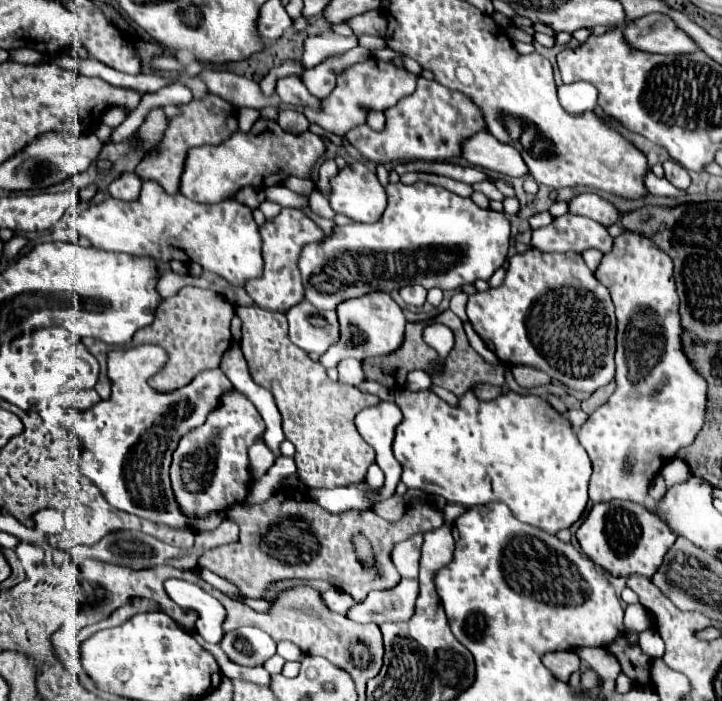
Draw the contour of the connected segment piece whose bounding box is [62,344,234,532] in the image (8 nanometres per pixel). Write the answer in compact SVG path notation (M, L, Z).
M154 344L112 350L108 354L108 378L112 380L110 400L102 400L84 412L70 410L62 426L74 430L80 438L82 474L100 488L104 498L112 494L116 484L114 508L166 526L210 532L222 524L224 512L208 514L204 520L182 514L178 502L174 502L168 468L178 440L192 428L202 426L208 414L220 404L220 398L234 390L234 386L230 386L230 380L216 368L202 372L182 390L160 394L148 386L148 379L160 371L167 360L162 346Z

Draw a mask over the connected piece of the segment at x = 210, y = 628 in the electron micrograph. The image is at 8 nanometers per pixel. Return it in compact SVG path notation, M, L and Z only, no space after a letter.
M170 578L166 584L166 592L168 596L182 608L190 608L198 614L196 620L196 632L212 644L220 644L220 640L224 638L224 630L222 624L226 620L226 610L224 606L210 596L208 592L204 592L202 588L198 588L196 584L184 582L184 580L174 580Z

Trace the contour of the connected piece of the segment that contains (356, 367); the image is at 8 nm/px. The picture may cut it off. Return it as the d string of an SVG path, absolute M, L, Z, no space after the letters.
M354 358L345 359L345 365L338 369L338 381L344 384L356 386L366 380L361 362Z

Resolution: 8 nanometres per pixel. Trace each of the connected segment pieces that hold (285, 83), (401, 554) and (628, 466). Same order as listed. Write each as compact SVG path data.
M286 76L286 78L280 78L276 82L276 94L280 96L282 102L288 102L288 104L306 104L310 108L318 108L320 100L314 98L306 86L300 82L298 76Z
M414 534L408 540L394 544L392 562L404 578L416 578L418 576L420 548L422 548L422 534Z
M624 230L614 238L614 246L604 254L594 276L602 282L612 296L618 318L618 348L616 348L616 392L610 396L608 404L600 406L590 414L588 422L578 430L578 440L586 448L592 460L592 478L590 478L590 500L608 502L608 500L630 500L644 504L648 488L656 474L660 472L664 460L674 458L680 448L686 448L694 442L696 434L704 426L706 414L706 380L688 358L682 354L682 326L680 326L680 298L676 294L676 282L672 272L672 258L662 252L650 238Z

